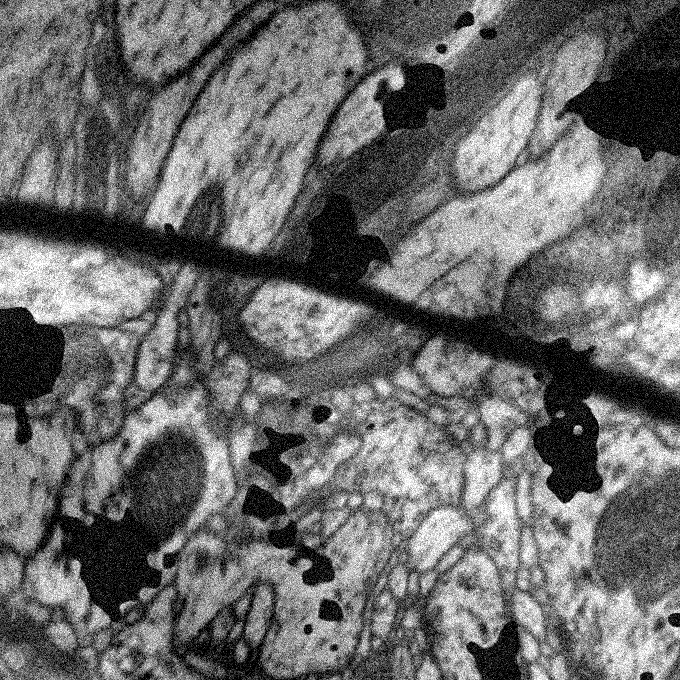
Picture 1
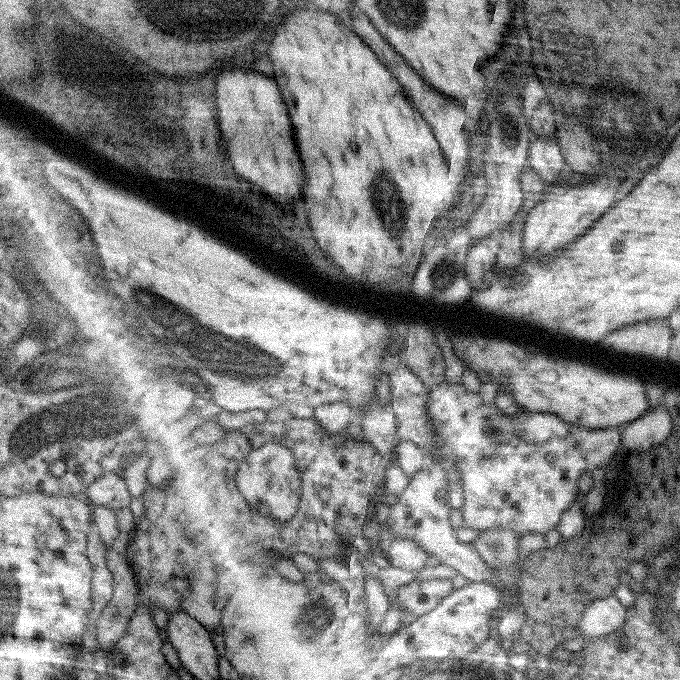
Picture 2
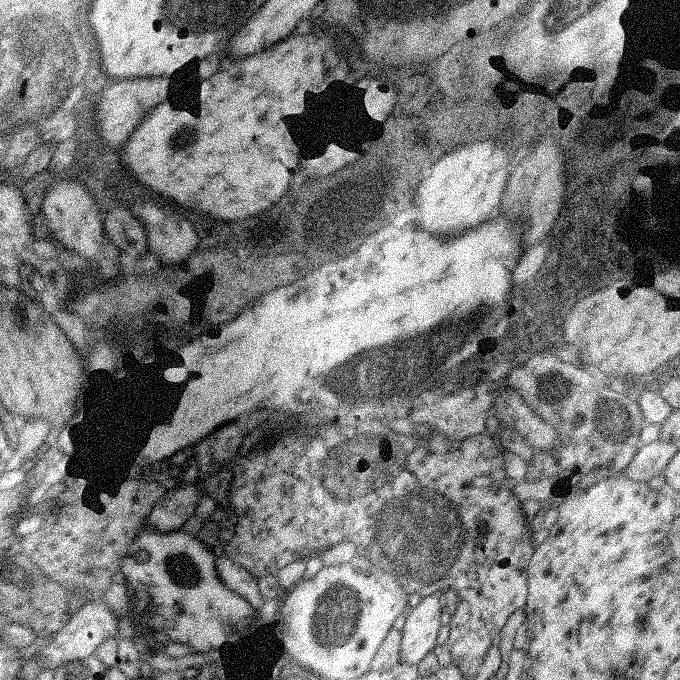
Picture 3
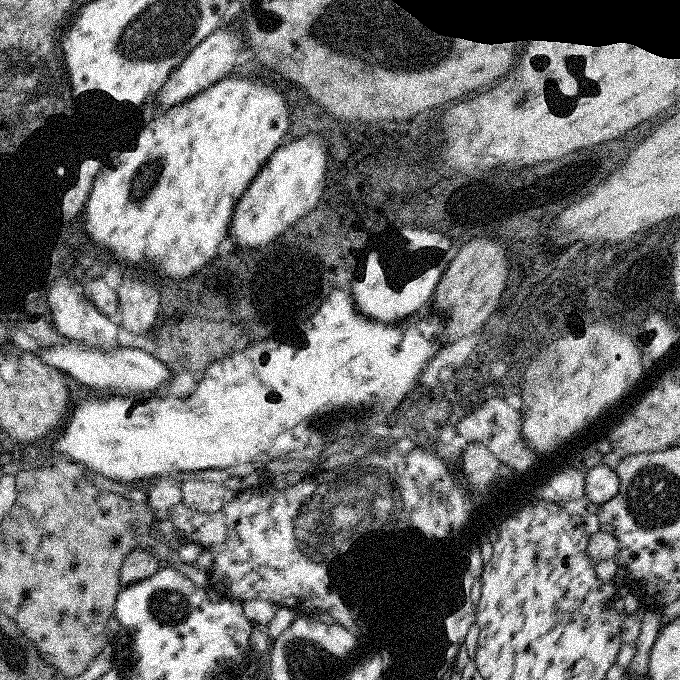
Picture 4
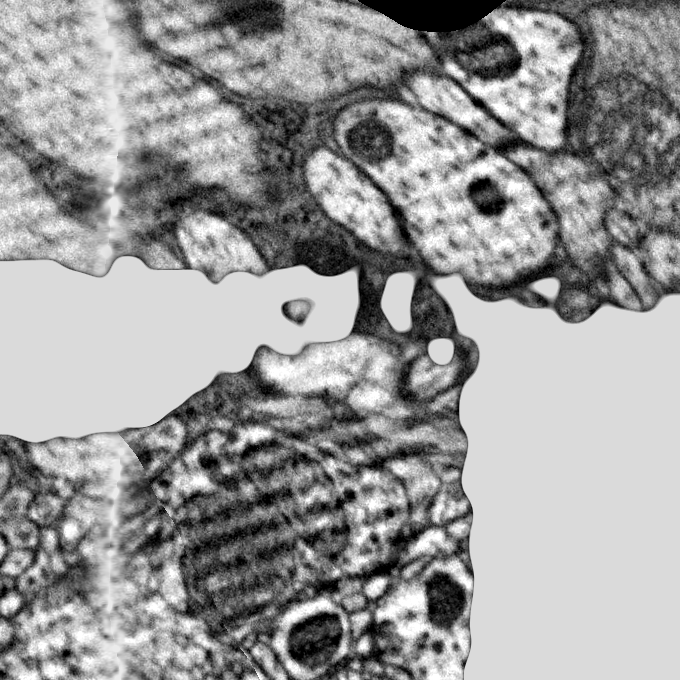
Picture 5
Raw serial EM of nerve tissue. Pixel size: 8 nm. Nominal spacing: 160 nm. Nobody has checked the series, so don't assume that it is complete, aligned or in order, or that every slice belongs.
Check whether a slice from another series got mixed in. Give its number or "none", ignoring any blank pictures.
none

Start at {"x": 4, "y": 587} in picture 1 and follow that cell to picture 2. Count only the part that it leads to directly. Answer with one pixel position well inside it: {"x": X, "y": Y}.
{"x": 649, "y": 431}

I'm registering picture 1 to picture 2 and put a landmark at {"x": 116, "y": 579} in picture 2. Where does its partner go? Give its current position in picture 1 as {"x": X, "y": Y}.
{"x": 498, "y": 504}

